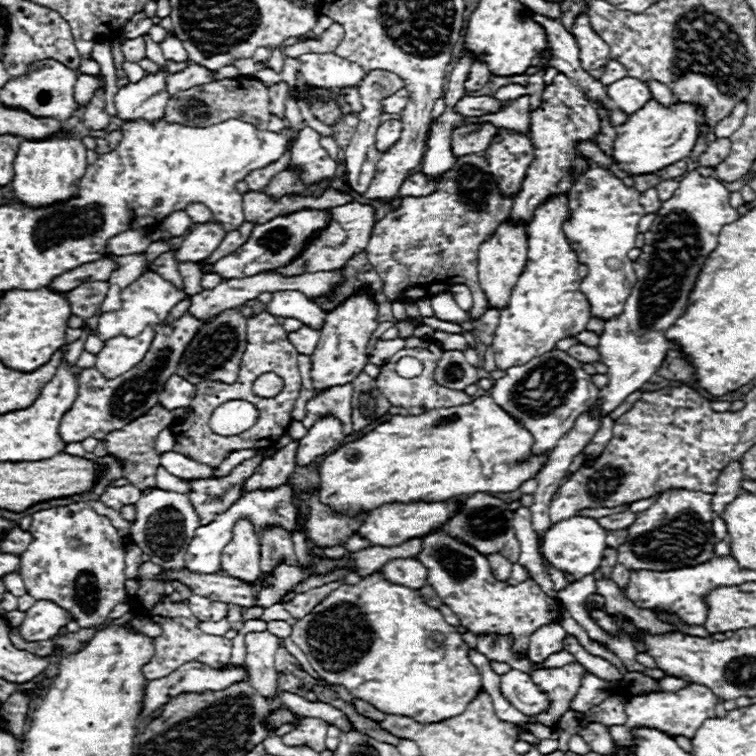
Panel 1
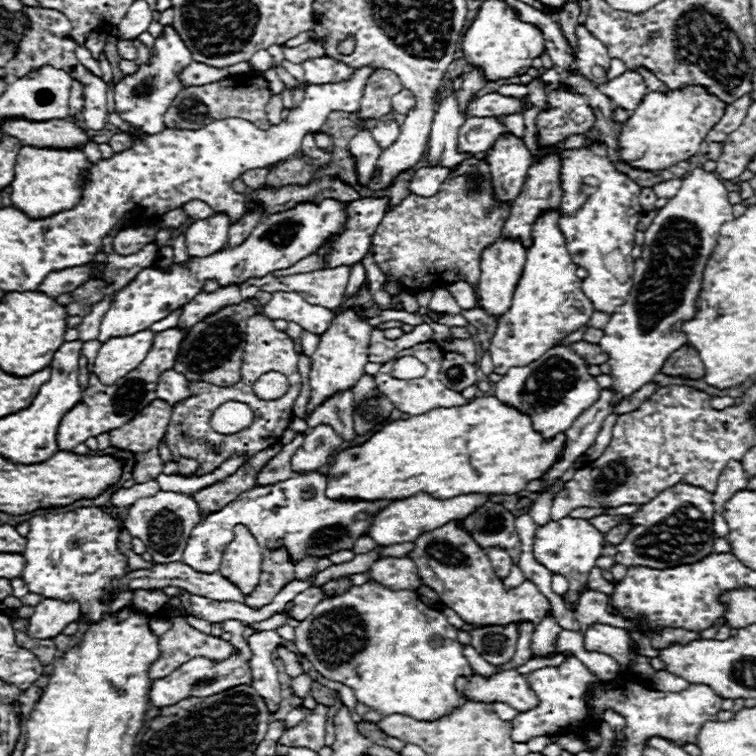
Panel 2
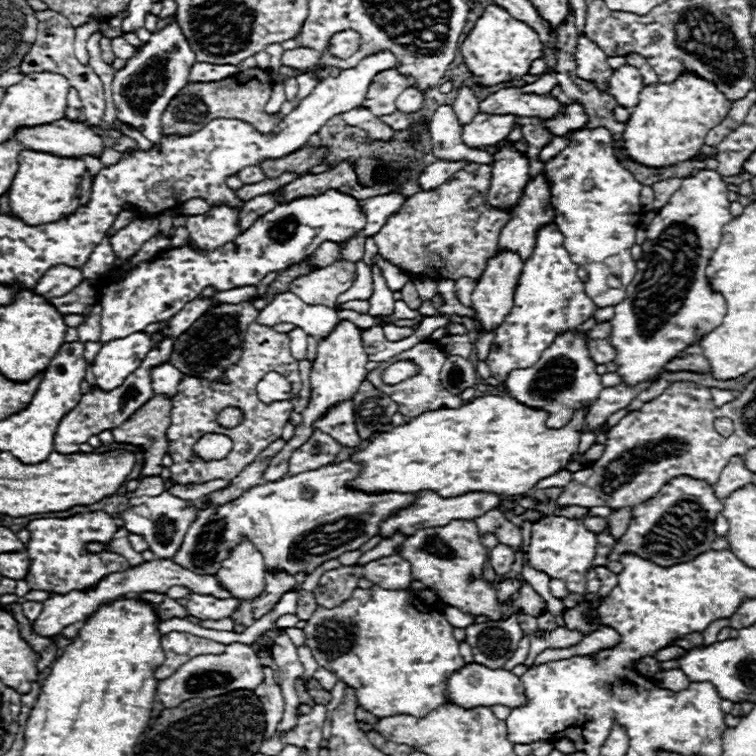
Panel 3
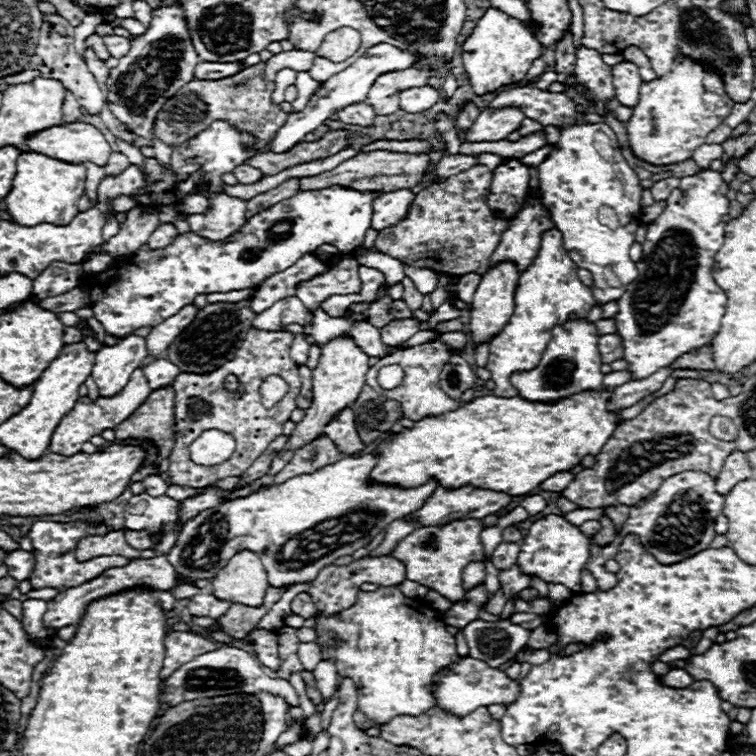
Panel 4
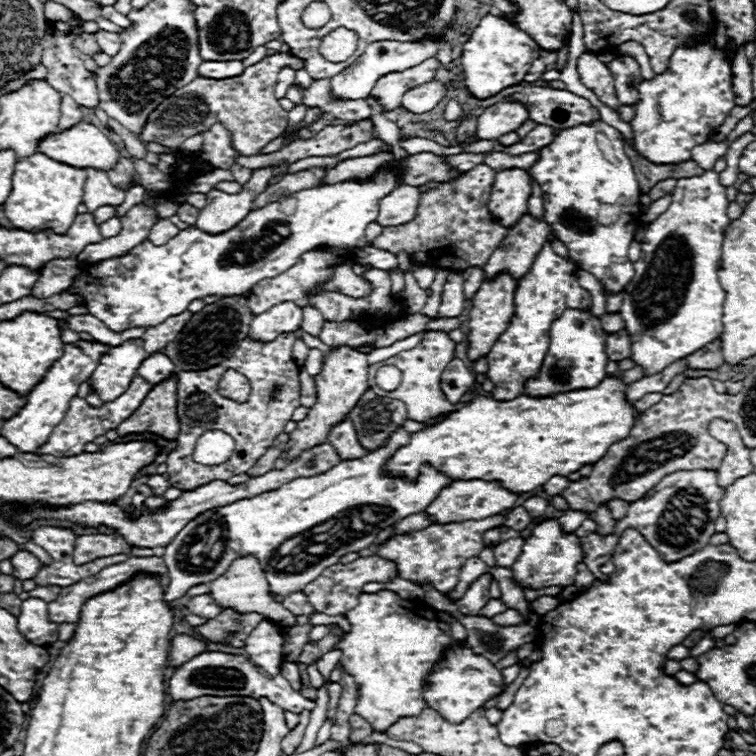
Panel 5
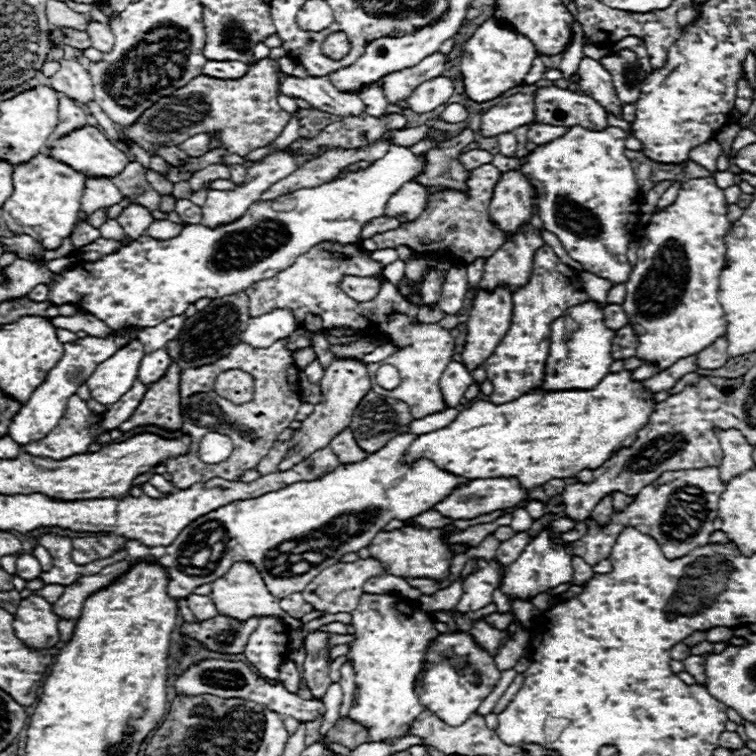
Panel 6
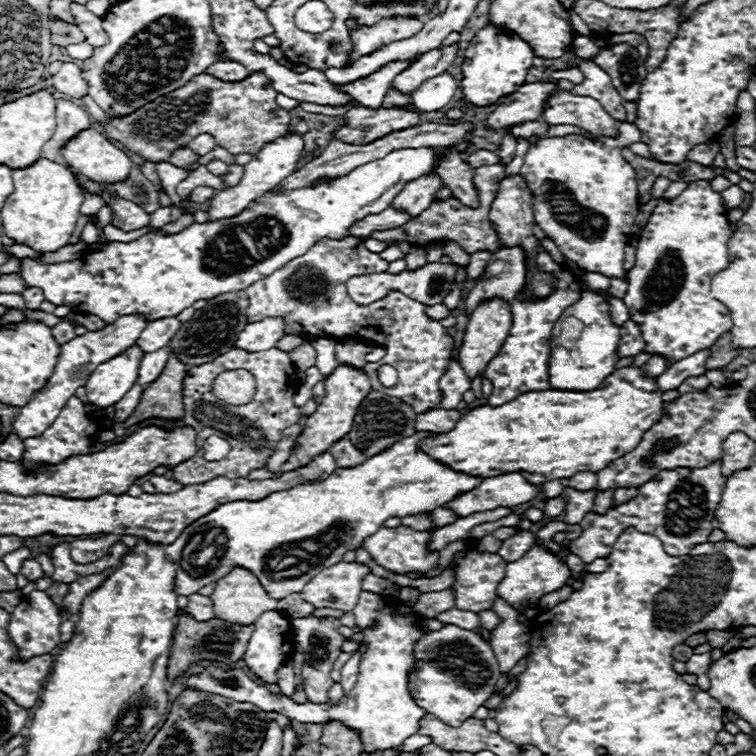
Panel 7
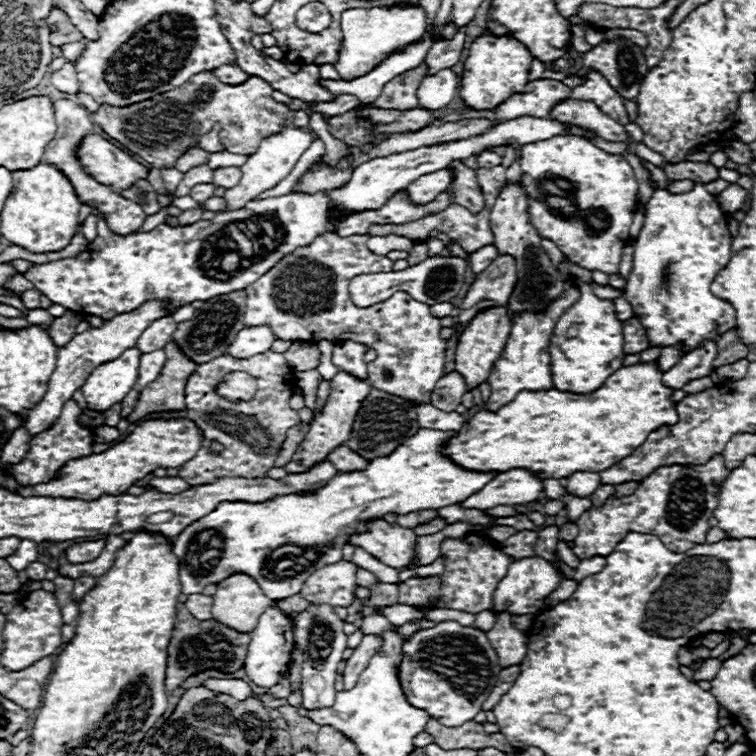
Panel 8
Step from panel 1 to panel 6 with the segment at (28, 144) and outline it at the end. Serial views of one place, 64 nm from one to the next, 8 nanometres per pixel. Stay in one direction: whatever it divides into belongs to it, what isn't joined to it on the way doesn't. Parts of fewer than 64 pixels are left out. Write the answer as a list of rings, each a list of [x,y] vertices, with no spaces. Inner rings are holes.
[[[38,154],[34,160],[14,168],[14,192],[2,206],[2,220],[10,232],[28,234],[40,242],[42,248],[56,250],[76,226],[84,194],[84,180],[86,176],[82,172],[76,172],[74,168],[56,162],[54,158]]]

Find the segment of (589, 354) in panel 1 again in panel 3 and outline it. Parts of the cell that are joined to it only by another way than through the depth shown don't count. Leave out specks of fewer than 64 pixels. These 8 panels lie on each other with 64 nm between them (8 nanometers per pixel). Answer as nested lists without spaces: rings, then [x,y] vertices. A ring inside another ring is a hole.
[[[604,338],[604,340],[590,340],[590,354],[592,354],[596,364],[606,364],[606,362],[612,362],[616,358],[616,350],[610,344],[608,338]]]

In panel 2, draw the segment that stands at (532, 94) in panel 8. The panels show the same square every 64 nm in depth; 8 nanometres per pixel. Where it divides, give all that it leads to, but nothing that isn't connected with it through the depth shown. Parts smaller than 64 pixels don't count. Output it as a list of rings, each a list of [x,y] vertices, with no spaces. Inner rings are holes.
[[[470,116],[460,128],[458,144],[460,150],[466,152],[486,152],[506,132],[508,132],[506,126],[496,116],[488,116],[488,118]]]

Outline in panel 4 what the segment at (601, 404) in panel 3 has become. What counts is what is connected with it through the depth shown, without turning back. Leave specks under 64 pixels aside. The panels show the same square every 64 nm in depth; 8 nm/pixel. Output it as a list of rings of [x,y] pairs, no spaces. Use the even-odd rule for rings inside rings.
[[[662,368],[660,372],[656,372],[656,374],[652,374],[644,380],[632,380],[632,382],[626,382],[626,384],[618,386],[614,390],[612,400],[608,402],[608,408],[628,408],[628,406],[636,404],[646,394],[652,394],[652,392],[660,390],[662,384],[666,382],[666,378],[670,378],[672,372],[674,372],[674,368]]]

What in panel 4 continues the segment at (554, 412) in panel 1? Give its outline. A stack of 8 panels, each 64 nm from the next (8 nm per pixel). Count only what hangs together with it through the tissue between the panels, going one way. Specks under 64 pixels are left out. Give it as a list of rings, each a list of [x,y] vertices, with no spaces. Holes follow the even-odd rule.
[[[586,318],[568,320],[562,326],[554,326],[552,340],[550,340],[540,364],[532,372],[512,374],[512,384],[520,392],[518,396],[522,396],[526,400],[548,402],[548,400],[568,398],[568,396],[582,392],[582,390],[600,388],[602,378],[604,378],[600,366],[604,362],[598,352],[598,338],[600,336],[596,332],[596,324],[588,322]]]

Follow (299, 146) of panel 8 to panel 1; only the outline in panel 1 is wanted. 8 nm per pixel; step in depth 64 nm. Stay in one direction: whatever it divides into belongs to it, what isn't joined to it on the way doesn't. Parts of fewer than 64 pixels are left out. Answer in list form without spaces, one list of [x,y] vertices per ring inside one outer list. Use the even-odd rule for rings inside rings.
[[[216,220],[206,224],[194,224],[192,230],[184,236],[182,246],[176,250],[176,260],[200,262],[220,246],[224,236],[226,236],[226,230]]]

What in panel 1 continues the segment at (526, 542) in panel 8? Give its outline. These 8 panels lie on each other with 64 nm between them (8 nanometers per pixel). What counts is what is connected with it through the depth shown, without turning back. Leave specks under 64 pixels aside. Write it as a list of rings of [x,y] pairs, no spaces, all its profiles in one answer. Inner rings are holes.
[[[490,554],[488,560],[490,560],[490,564],[492,564],[492,574],[496,576],[496,580],[508,580],[512,562],[506,560],[502,554]]]

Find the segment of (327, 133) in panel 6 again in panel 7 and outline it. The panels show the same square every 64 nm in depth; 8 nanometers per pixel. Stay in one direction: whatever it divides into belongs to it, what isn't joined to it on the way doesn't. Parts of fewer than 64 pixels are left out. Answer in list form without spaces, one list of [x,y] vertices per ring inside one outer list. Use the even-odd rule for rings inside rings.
[[[356,106],[346,112],[346,120],[348,124],[338,126],[334,138],[350,144],[368,144],[380,136],[386,136],[388,132],[420,124],[420,114],[408,110],[388,110],[388,108],[372,110],[366,106]]]

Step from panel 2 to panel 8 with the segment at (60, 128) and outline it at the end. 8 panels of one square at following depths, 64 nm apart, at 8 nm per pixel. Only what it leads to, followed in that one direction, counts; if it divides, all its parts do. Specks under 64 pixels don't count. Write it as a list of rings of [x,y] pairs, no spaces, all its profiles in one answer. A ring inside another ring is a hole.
[[[88,134],[84,144],[80,144],[80,164],[92,178],[116,190],[126,190],[136,180],[146,180],[148,176],[146,166],[96,134]]]

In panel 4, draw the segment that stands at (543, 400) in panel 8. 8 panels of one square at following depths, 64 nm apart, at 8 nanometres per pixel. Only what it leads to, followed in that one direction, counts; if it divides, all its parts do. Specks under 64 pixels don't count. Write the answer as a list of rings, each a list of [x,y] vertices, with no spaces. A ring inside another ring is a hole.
[[[602,386],[596,392],[578,392],[558,402],[530,402],[522,400],[520,396],[474,398],[470,404],[458,410],[424,418],[416,422],[414,428],[404,430],[400,436],[390,436],[386,442],[378,444],[374,454],[380,454],[380,460],[372,470],[372,480],[380,480],[380,484],[400,484],[402,488],[418,488],[418,484],[436,478],[444,488],[476,484],[480,488],[506,492],[510,496],[524,496],[556,472],[570,472],[586,456],[598,456],[602,452],[606,440],[622,422],[620,410],[612,412],[606,408],[610,390],[612,388]]]

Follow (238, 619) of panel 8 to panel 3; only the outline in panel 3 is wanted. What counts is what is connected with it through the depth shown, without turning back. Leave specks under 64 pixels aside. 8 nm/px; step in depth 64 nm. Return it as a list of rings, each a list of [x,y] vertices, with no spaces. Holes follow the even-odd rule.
[[[248,540],[232,550],[228,560],[224,560],[222,568],[216,574],[220,586],[224,586],[232,594],[232,598],[248,602],[256,600],[262,594],[264,576],[266,568],[262,554]]]

